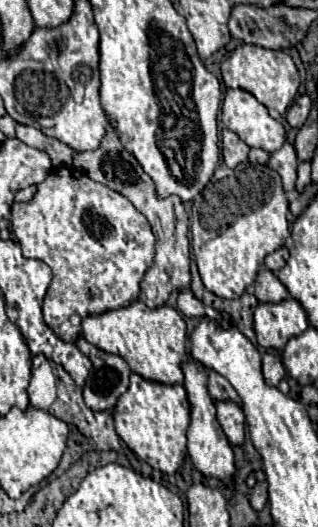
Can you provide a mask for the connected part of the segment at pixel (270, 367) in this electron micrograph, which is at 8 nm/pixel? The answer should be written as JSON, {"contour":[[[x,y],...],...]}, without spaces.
{"contour":[[[268,352],[262,356],[262,372],[264,372],[264,378],[266,378],[268,386],[278,386],[278,382],[286,374],[280,358],[274,356],[274,354],[268,354]]]}

